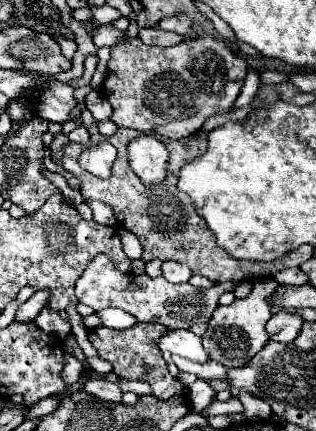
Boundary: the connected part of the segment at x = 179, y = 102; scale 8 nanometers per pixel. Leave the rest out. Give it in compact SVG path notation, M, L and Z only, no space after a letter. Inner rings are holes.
M208 35L174 47L146 45L140 37L124 39L110 47L106 81L102 85L118 127L184 139L200 131L202 123L216 113L228 111L242 91L246 61L236 57L222 41Z

